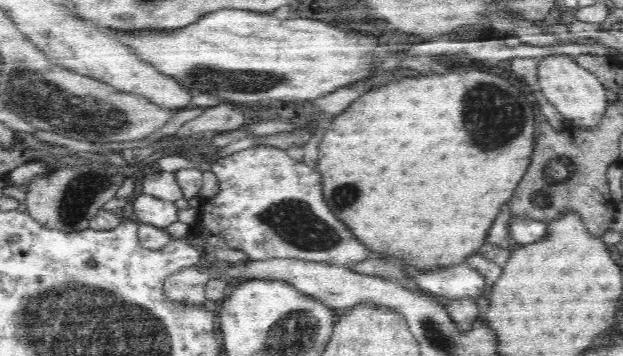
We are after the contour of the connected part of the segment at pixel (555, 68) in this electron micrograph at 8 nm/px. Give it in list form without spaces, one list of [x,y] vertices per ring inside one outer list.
[[[554,54],[548,55],[539,60],[536,70],[537,89],[540,89],[548,99],[563,115],[566,122],[584,129],[593,129],[601,123],[605,109],[607,109],[607,86],[590,71],[578,66],[570,55]]]

